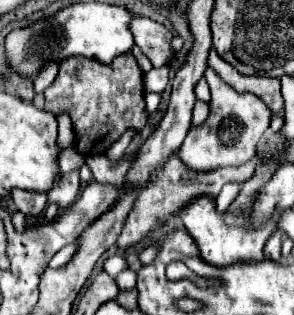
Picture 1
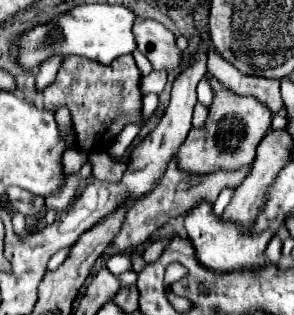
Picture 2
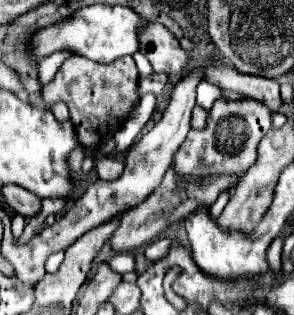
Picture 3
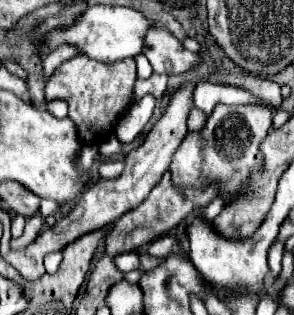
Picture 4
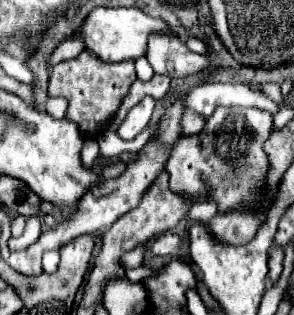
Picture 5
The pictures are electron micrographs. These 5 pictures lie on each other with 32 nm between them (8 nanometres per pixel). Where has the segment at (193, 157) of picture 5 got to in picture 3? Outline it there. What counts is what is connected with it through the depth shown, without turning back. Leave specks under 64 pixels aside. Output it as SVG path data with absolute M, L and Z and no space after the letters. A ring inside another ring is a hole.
M218 98L208 114L204 130L190 130L184 144L174 156L174 168L182 176L210 176L210 174L240 174L256 160L256 148L262 136L270 130L272 112L258 100L224 100Z

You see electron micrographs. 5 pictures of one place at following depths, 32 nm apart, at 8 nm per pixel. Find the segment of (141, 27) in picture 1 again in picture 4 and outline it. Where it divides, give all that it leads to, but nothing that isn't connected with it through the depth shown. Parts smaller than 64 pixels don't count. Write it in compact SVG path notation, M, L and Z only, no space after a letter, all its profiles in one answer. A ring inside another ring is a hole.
M164 26L150 28L144 42L142 54L150 60L156 74L182 74L198 62L198 56L188 52Z

